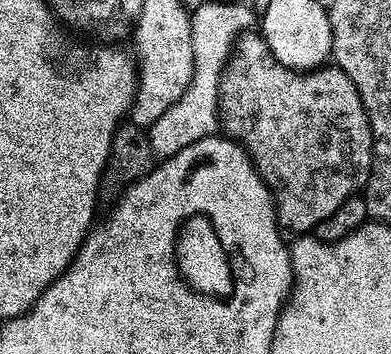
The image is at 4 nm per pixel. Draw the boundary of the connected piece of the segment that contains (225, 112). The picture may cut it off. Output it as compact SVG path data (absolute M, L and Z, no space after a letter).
M248 30L240 35L235 42L235 50L231 54L231 59L227 61L227 67L223 69L219 87L219 123L222 131L230 139L236 140L250 154L251 161L255 163L255 169L259 172L260 180L265 181L270 195L275 197L275 216L279 219L279 227L288 233L290 233L289 231L291 234L314 233L317 222L325 222L325 218L329 218L329 214L333 214L333 210L337 210L337 206L341 206L341 202L356 195L369 178L371 127L367 111L361 102L361 94L357 94L357 86L353 86L353 82L349 82L349 74L345 74L334 66L324 66L309 72L295 72L291 67L281 66L267 49L267 44L258 31Z

